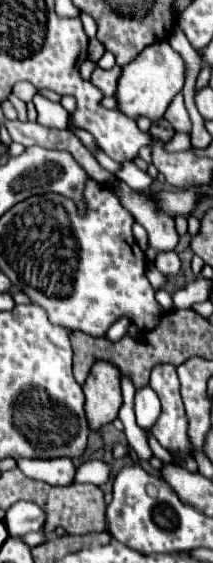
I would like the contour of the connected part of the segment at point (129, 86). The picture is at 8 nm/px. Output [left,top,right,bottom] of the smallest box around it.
[116,42,186,122]

